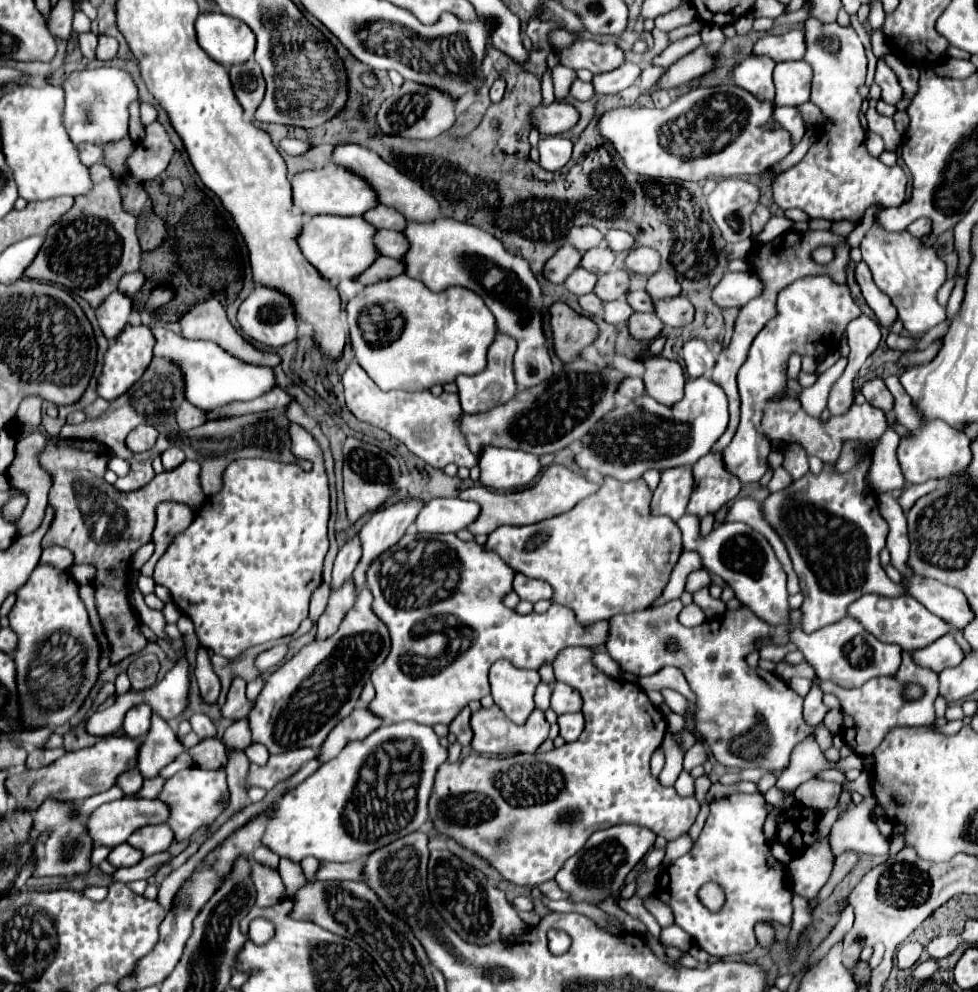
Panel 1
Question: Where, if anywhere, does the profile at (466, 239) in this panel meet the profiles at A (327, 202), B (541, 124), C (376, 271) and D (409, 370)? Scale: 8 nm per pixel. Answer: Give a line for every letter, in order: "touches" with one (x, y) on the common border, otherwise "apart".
A: apart
B: apart
C: touches (404, 266)
D: touches (443, 290)

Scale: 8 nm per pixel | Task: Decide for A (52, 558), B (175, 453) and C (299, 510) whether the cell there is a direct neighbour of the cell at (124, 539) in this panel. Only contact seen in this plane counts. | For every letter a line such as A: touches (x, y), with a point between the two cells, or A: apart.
A: touches (63, 547)
B: touches (175, 467)
C: touches (202, 503)

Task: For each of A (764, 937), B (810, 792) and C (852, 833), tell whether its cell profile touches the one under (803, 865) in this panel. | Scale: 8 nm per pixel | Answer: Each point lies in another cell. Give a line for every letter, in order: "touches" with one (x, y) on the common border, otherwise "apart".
A: apart
B: touches (835, 806)
C: touches (829, 838)

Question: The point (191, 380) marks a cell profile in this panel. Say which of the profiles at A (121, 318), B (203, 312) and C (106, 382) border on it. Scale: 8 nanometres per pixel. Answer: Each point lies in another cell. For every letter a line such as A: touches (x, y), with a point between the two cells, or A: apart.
A: apart
B: touches (226, 350)
C: touches (155, 340)

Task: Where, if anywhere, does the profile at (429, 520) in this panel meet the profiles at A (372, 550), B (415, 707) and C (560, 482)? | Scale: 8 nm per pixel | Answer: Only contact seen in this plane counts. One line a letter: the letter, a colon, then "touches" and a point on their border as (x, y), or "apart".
A: touches (418, 514)
B: touches (433, 533)
C: touches (473, 501)

